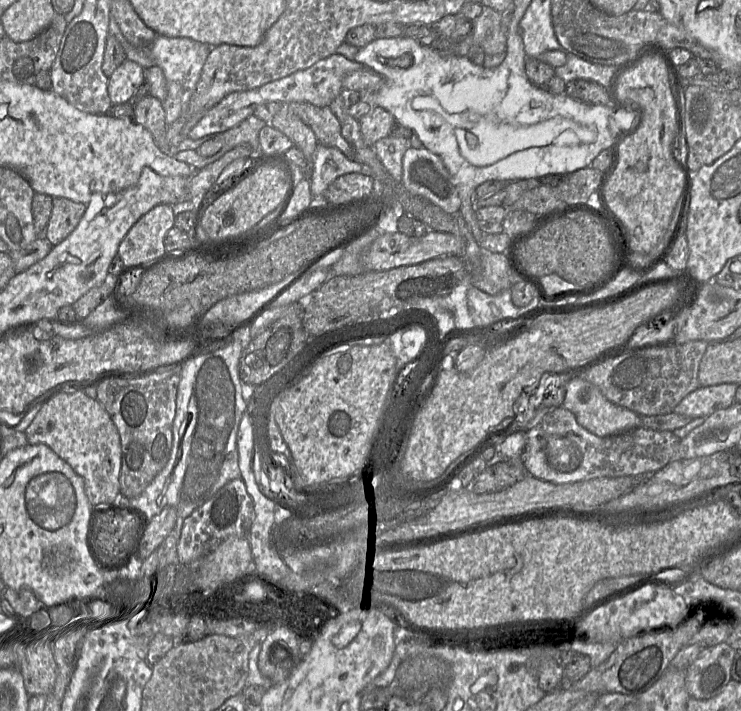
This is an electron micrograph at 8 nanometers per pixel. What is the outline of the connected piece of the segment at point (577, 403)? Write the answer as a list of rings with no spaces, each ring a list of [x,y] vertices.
[[[571,377],[567,384],[563,407],[569,410],[584,429],[599,437],[618,435],[641,426],[641,416],[609,401],[593,384],[580,377]]]

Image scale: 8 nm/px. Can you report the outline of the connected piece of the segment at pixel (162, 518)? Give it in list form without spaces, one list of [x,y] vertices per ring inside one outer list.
[[[165,507],[160,514],[149,519],[136,558],[147,559],[170,534],[176,524],[177,510]]]

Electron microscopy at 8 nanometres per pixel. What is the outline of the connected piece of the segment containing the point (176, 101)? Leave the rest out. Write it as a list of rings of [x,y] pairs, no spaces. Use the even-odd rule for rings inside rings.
[[[157,35],[150,45],[151,57],[155,65],[159,66],[166,78],[168,93],[162,102],[167,127],[175,122],[181,114],[186,113],[186,107],[200,79],[205,61],[211,51],[211,46],[189,38],[169,38]]]

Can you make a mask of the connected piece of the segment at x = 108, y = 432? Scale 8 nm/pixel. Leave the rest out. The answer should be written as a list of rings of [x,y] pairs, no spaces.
[[[83,392],[59,393],[41,405],[25,430],[28,444],[43,444],[83,479],[88,501],[95,509],[107,508],[120,497],[121,443],[110,416],[95,399]]]

